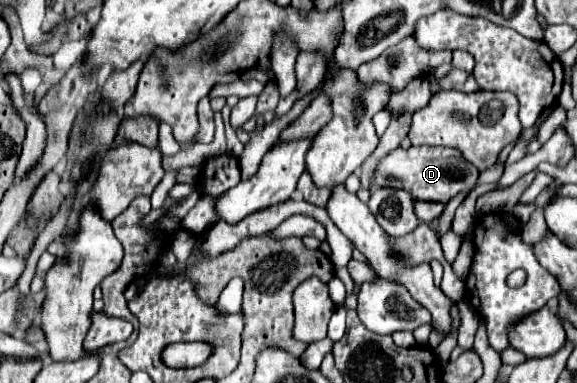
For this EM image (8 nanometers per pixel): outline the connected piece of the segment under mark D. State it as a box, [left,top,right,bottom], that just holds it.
[371,147,479,203]

